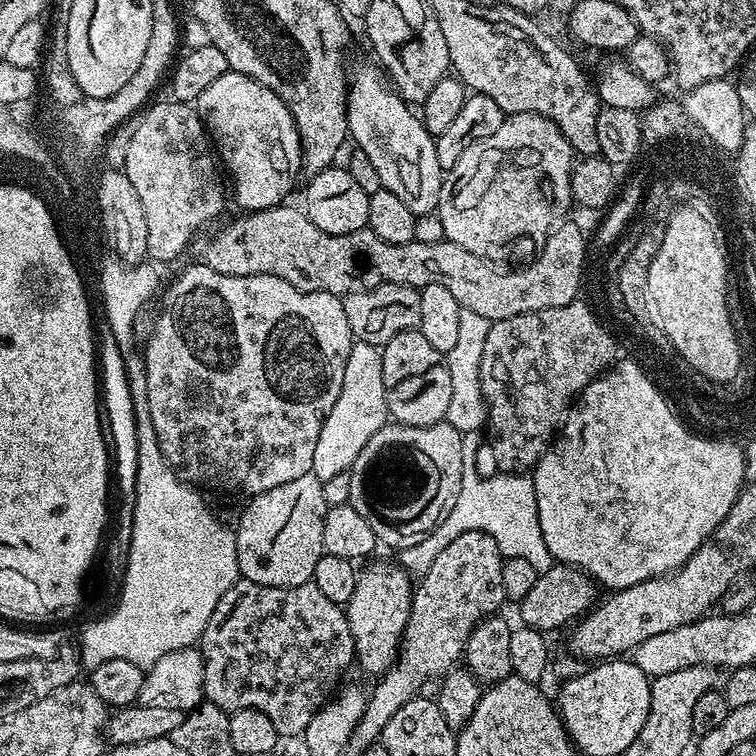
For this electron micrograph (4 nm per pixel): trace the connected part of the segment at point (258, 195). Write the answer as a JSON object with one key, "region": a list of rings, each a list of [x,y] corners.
{"region":[[[230,70],[199,95],[194,107],[229,172],[230,190],[240,209],[279,207],[292,188],[292,176],[298,176],[303,167],[300,135],[285,103],[249,76]]]}

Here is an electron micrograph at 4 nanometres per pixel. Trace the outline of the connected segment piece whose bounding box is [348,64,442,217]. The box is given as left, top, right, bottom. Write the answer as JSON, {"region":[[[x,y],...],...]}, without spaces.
{"region":[[[364,64],[350,72],[348,131],[351,139],[355,147],[366,150],[366,158],[370,158],[374,170],[378,170],[382,187],[398,194],[416,217],[435,213],[440,206],[442,183],[436,141],[424,129],[423,119],[412,113],[415,111],[386,86],[385,77],[373,68]]]}

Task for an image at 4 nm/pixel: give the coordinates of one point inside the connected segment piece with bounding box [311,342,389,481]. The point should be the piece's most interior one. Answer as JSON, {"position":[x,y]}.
{"position":[361,410]}

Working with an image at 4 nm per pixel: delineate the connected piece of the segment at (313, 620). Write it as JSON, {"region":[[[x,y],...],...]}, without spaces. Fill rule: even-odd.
{"region":[[[243,578],[237,579],[236,583],[230,586],[230,590],[226,590],[226,594],[222,594],[218,606],[214,606],[214,614],[210,614],[210,622],[206,622],[204,633],[198,641],[198,647],[204,659],[204,700],[229,714],[247,708],[262,710],[262,714],[266,714],[266,718],[270,718],[270,722],[274,722],[274,730],[277,737],[280,738],[284,738],[284,736],[303,737],[306,726],[310,726],[310,718],[314,718],[316,711],[324,707],[333,693],[337,691],[338,685],[341,683],[341,681],[339,682],[340,675],[347,670],[348,663],[350,665],[353,663],[356,654],[356,647],[350,634],[347,611],[341,605],[330,602],[330,598],[324,597],[322,590],[318,590],[316,584],[309,582],[293,588],[279,588],[278,586],[262,586]]]}

